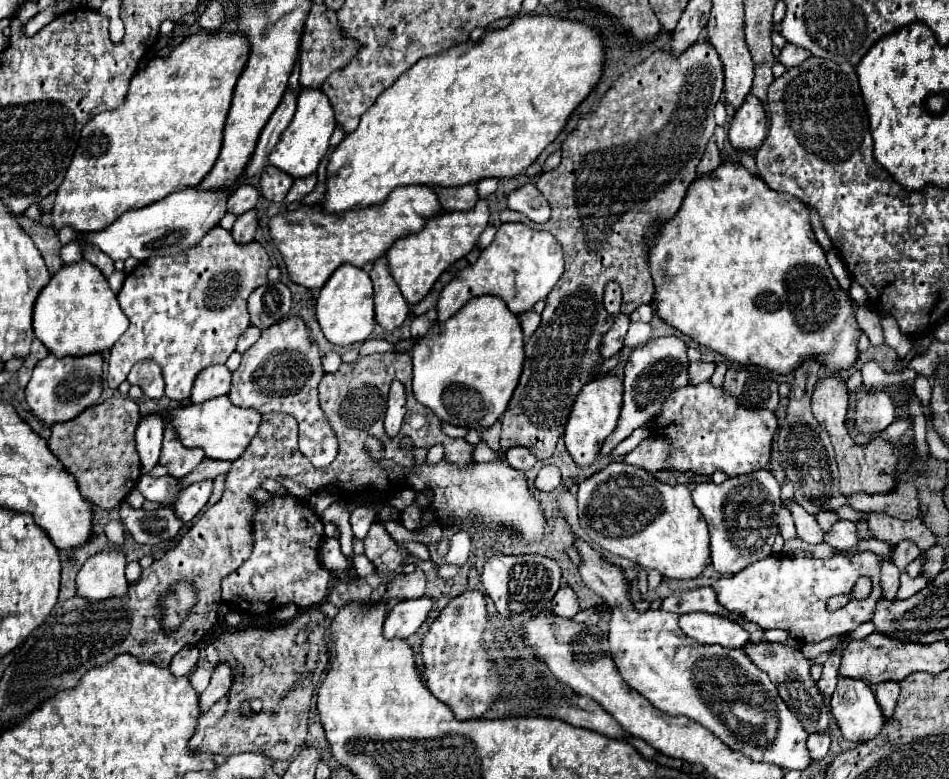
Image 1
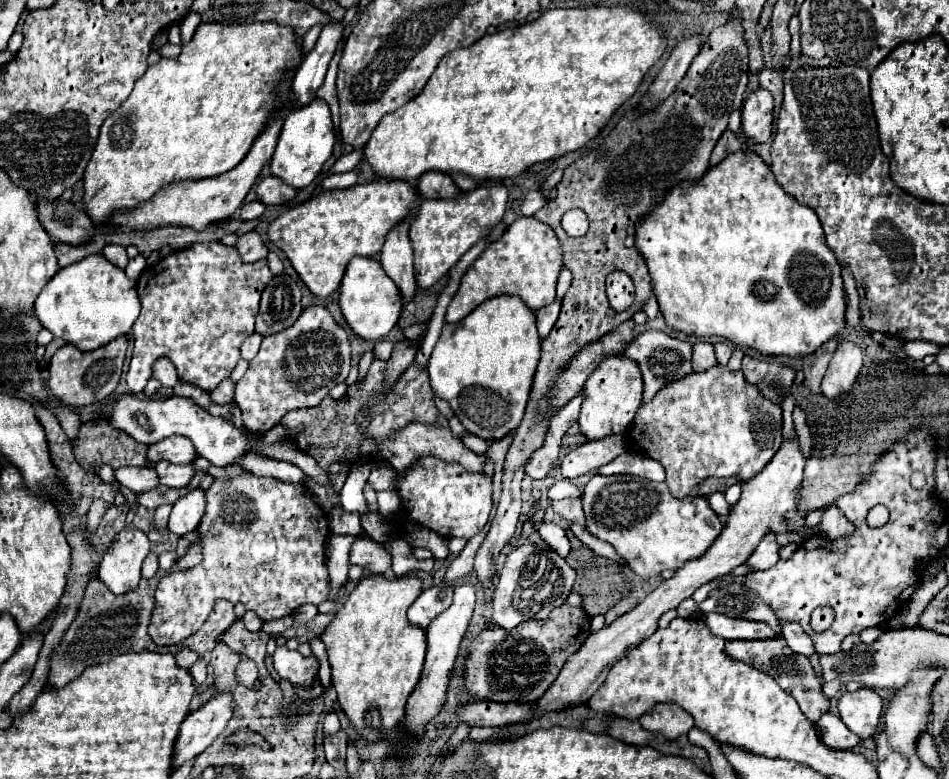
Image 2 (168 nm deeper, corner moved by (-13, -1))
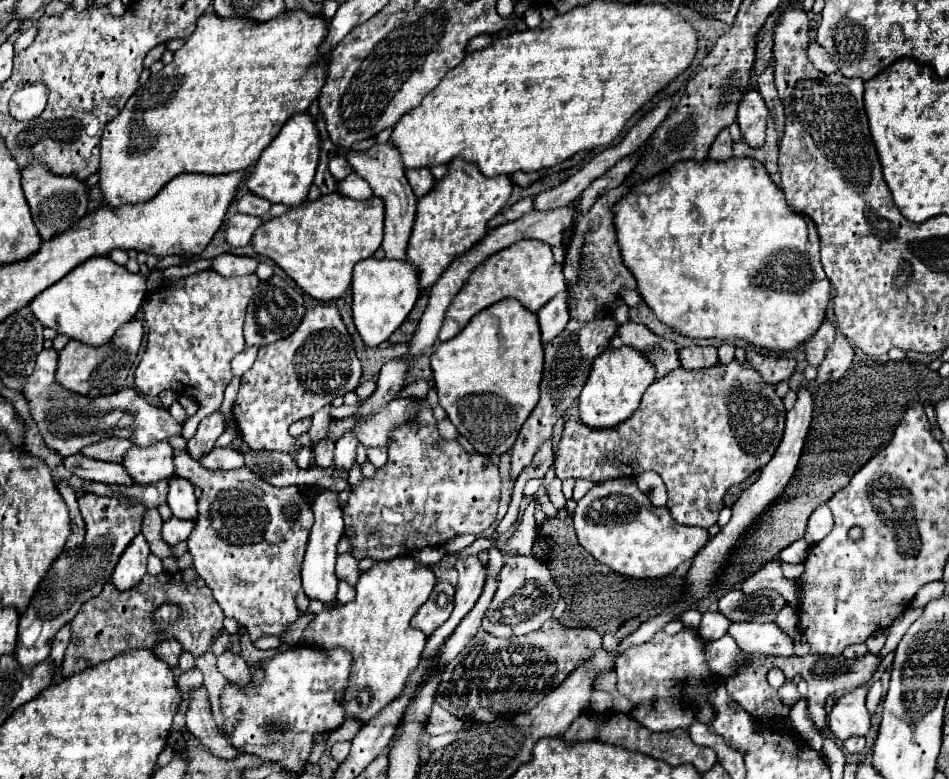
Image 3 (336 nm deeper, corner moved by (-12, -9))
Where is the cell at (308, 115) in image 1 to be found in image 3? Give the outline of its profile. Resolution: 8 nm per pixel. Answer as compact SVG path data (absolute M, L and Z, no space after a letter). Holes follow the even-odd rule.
M308 112L294 114L258 158L254 170L246 178L246 186L254 194L270 200L272 204L282 202L286 206L300 206L306 200L308 190L312 186L318 158L320 158L320 134L314 124L314 118Z

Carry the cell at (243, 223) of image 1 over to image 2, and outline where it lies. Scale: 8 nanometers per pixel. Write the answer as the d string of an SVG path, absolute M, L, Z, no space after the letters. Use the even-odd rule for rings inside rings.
M247 232L247 234L239 236L235 248L237 248L243 262L257 262L269 254L267 246L261 242L257 232Z

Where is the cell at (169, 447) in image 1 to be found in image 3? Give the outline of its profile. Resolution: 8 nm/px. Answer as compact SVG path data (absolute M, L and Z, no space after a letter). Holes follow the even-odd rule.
M158 442L150 448L132 446L124 458L124 468L138 484L152 484L174 474L174 448Z

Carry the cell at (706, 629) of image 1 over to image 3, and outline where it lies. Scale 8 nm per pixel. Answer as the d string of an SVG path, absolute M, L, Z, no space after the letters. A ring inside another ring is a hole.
M740 622L730 624L728 634L738 642L744 652L766 654L766 656L794 656L792 640L774 624Z

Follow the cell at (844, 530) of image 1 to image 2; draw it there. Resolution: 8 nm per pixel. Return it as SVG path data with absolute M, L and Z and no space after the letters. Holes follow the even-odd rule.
M831 504L825 508L821 522L817 524L817 528L827 536L827 538L841 538L845 534L855 532L855 528L847 522L847 518L843 516L843 512L837 508L837 504Z

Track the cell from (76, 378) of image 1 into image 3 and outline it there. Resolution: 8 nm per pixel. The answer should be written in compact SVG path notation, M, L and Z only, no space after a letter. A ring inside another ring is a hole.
M132 320L126 326L122 326L122 330L118 330L118 334L114 336L114 340L108 342L106 346L94 348L94 346L84 346L78 340L70 340L66 348L60 352L58 368L56 368L56 382L64 386L66 390L76 392L86 398L108 396L108 394L122 390L130 374L130 368L136 362L142 336L144 336L142 324L138 320Z

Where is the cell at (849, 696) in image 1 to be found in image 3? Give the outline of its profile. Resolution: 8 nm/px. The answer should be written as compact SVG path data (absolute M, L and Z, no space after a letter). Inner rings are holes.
M866 688L852 690L840 696L828 716L830 730L838 740L846 740L850 736L866 736L870 730L870 712L864 704Z

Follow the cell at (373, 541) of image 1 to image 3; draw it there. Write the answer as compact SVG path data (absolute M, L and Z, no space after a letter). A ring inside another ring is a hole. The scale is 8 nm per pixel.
M340 554L336 558L336 574L338 574L338 580L348 582L350 586L356 586L358 578L362 576L358 568L358 560L352 554Z

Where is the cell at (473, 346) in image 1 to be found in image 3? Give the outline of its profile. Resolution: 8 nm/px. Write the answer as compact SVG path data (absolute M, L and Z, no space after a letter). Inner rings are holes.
M514 298L500 300L474 316L458 336L446 342L438 342L430 356L430 366L440 406L446 410L456 430L476 448L476 452L486 456L500 456L510 452L522 424L538 404L538 386L544 366L538 318Z

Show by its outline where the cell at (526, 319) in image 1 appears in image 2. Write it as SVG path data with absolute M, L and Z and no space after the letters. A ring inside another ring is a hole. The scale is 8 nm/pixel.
M555 300L547 306L543 306L539 312L535 312L537 314L537 328L539 328L541 338L545 338L551 332L551 328L555 326L555 322L559 318L559 312L561 312L561 302L559 300Z

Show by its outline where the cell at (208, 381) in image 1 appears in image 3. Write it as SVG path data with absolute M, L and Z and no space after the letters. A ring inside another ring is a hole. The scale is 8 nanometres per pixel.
M220 410L214 412L214 414L210 414L210 416L206 416L206 418L200 422L200 426L198 426L194 438L188 440L188 454L190 454L192 458L196 458L196 460L198 460L200 456L208 454L208 452L214 448L216 438L224 432L224 428L226 428L226 422L224 422L224 416L222 416Z

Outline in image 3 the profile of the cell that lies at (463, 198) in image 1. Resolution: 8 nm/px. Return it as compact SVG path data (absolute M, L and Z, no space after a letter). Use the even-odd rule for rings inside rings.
M406 170L406 178L408 178L416 198L422 198L424 194L428 194L432 190L432 186L436 184L436 178L432 176L430 170Z

